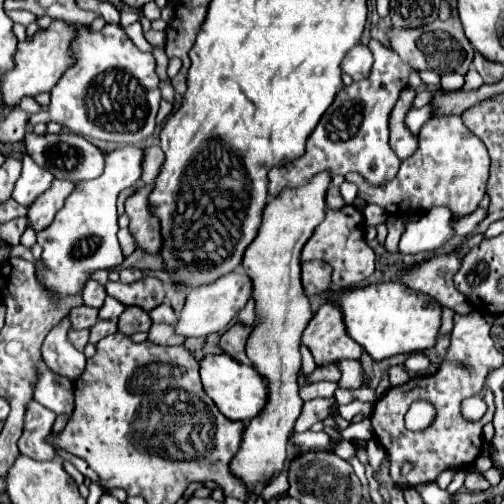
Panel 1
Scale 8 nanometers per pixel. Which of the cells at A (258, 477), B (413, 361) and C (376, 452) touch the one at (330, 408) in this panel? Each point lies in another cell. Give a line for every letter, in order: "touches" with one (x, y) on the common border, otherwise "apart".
A: touches (298, 417)
B: apart
C: apart

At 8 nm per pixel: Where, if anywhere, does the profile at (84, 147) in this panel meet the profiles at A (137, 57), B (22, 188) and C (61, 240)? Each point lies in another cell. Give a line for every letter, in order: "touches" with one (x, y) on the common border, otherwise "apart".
A: touches (76, 133)
B: touches (41, 165)
C: touches (99, 175)

